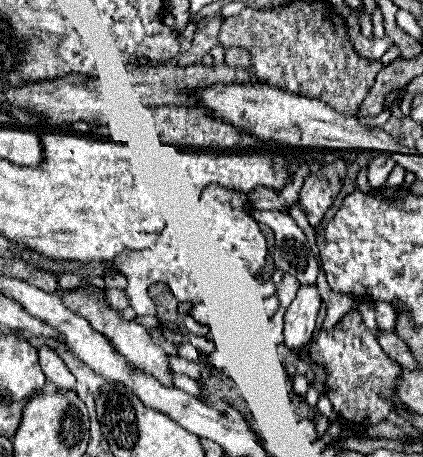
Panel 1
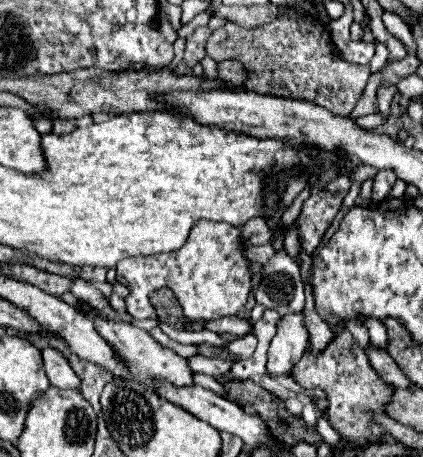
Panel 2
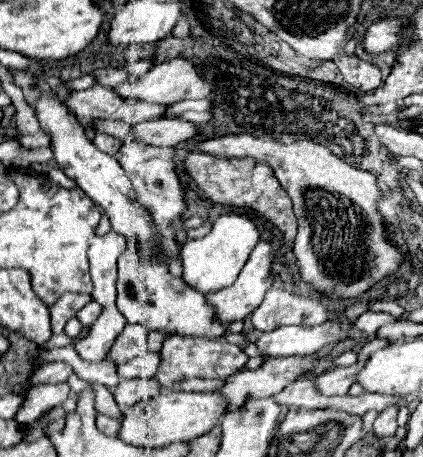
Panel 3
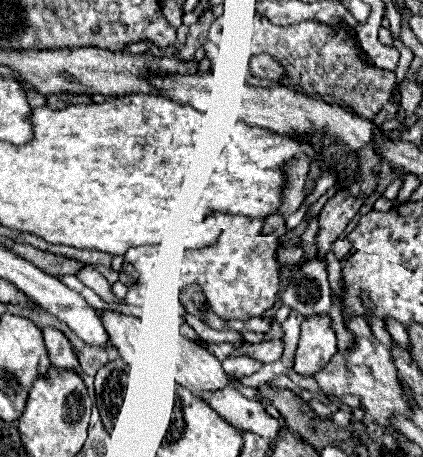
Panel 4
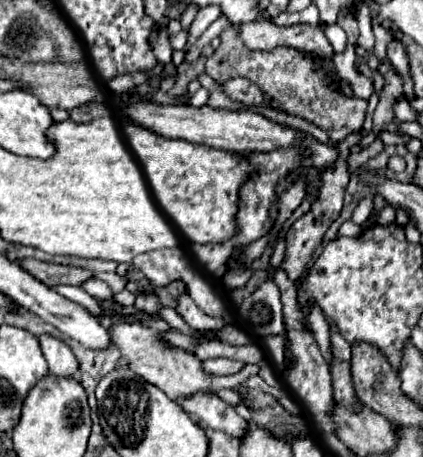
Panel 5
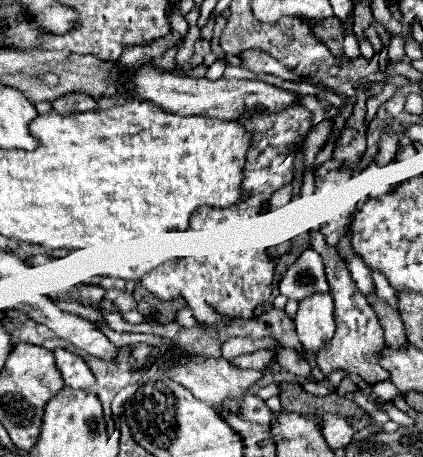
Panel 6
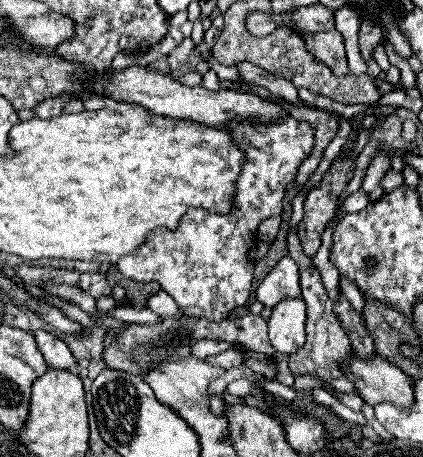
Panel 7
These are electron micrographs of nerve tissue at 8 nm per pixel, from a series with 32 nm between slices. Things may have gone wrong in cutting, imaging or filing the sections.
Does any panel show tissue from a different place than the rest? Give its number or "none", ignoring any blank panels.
3

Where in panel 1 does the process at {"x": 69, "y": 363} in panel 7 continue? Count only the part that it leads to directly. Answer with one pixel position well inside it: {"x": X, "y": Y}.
{"x": 56, "y": 372}

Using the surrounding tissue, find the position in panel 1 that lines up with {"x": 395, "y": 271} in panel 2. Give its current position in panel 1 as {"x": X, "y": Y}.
{"x": 397, "y": 253}

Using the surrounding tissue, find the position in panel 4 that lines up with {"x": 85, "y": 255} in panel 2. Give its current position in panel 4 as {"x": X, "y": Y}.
{"x": 92, "y": 240}

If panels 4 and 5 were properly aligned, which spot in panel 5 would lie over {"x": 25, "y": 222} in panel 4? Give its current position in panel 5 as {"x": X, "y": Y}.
{"x": 29, "y": 233}

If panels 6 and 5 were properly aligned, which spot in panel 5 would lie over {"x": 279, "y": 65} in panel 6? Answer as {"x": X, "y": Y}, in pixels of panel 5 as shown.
{"x": 271, "y": 97}

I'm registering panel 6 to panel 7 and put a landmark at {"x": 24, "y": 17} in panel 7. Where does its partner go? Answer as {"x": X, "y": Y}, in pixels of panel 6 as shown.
{"x": 34, "y": 9}

